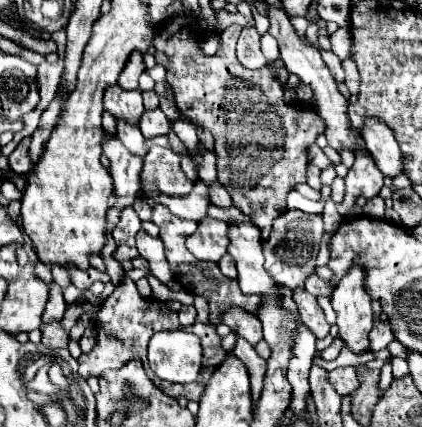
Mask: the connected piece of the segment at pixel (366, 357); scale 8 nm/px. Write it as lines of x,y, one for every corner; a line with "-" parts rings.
344,344
340,355
333,361
325,361
318,356
313,358
313,363
317,363
317,365
330,372
337,367
364,365
375,358
375,354
371,351
356,355

